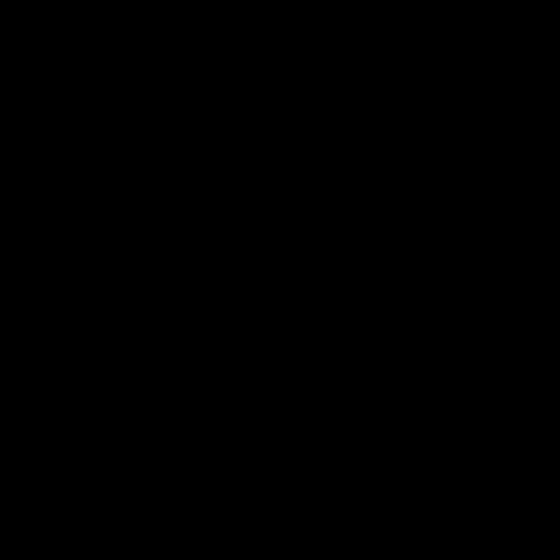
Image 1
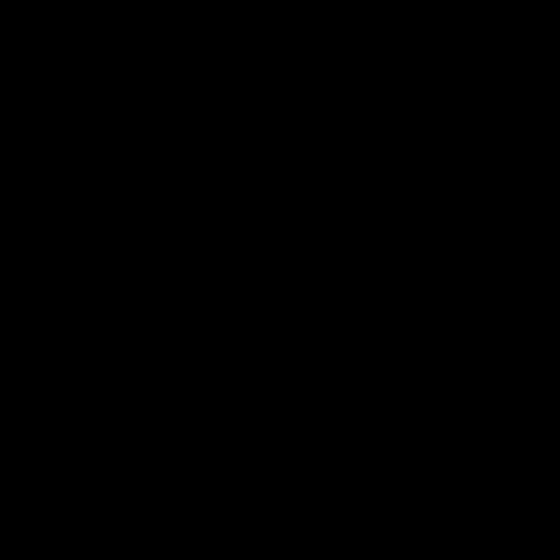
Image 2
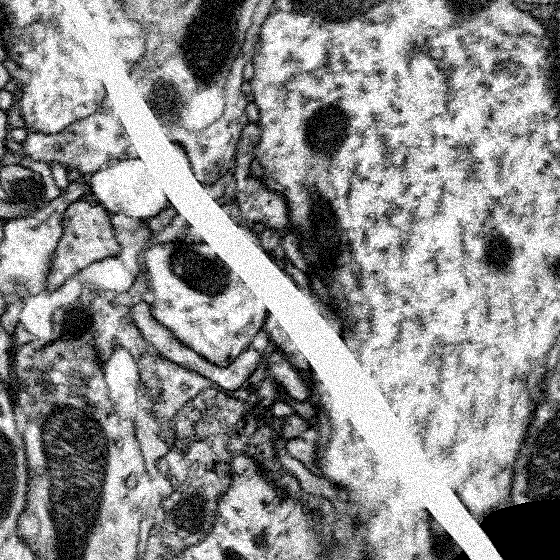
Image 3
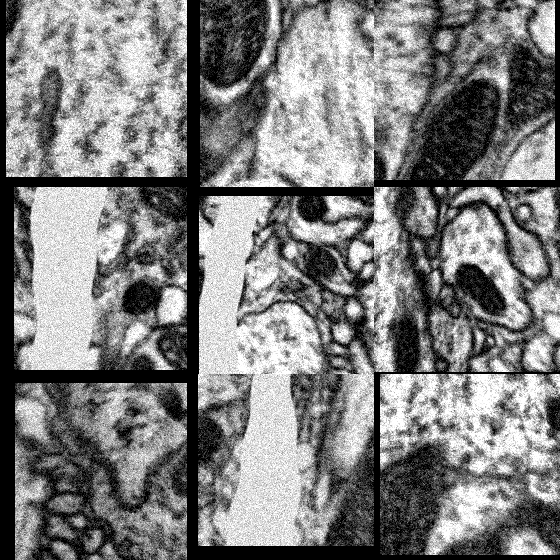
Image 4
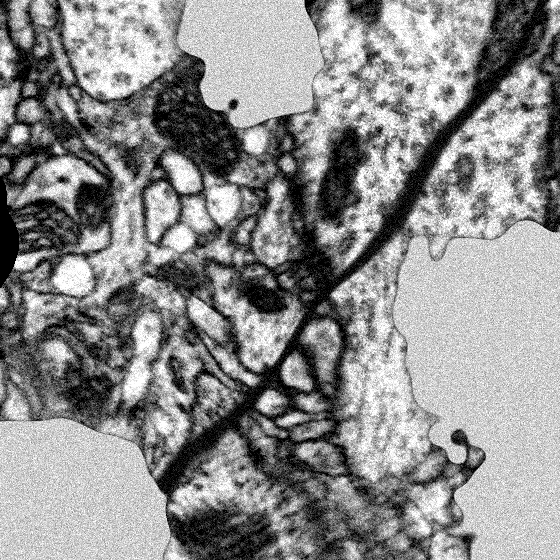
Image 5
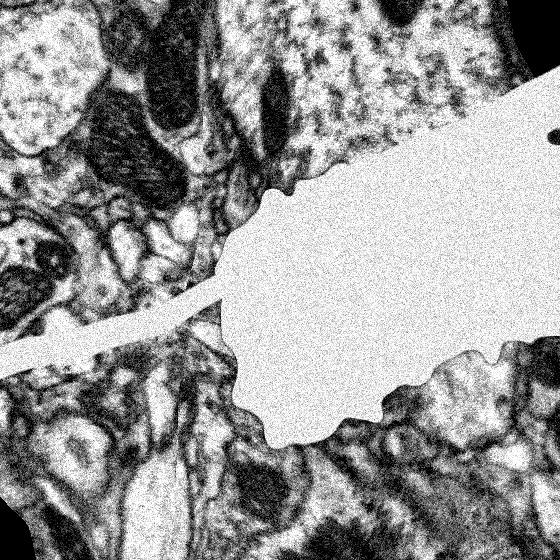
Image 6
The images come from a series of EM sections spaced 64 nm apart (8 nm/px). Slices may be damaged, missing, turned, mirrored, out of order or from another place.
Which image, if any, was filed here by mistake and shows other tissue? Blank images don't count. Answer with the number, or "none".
none

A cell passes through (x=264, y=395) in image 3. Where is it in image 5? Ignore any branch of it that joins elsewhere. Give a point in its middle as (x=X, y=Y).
(x=271, y=402)

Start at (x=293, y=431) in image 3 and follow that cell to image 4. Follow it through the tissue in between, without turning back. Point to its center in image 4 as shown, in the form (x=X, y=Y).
(x=71, y=503)

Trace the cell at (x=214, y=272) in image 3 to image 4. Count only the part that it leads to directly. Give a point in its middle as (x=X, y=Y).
(x=473, y=252)

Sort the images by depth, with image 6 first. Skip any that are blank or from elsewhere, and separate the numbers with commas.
6, 5, 4, 3

